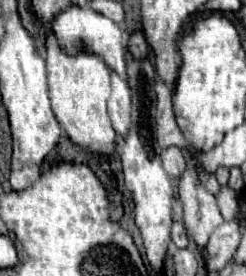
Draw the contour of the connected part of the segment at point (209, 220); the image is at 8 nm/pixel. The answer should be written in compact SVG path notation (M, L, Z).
M196 159L186 163L186 171L180 179L180 201L184 207L184 225L188 235L198 243L200 249L206 247L210 233L224 223L214 195L198 179Z

